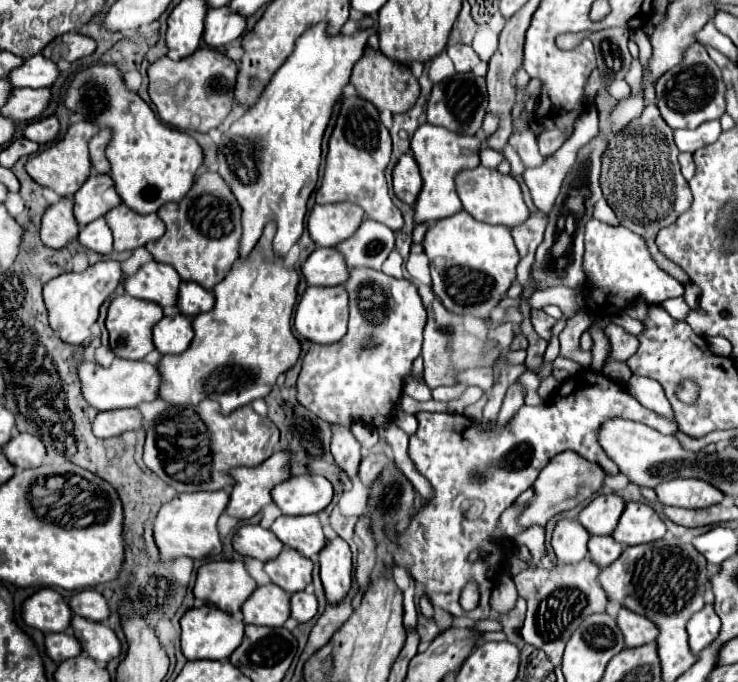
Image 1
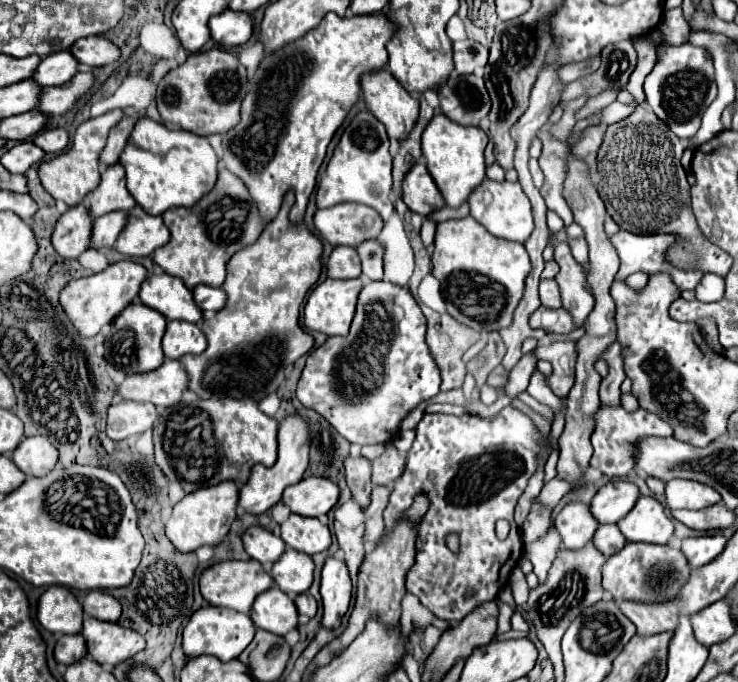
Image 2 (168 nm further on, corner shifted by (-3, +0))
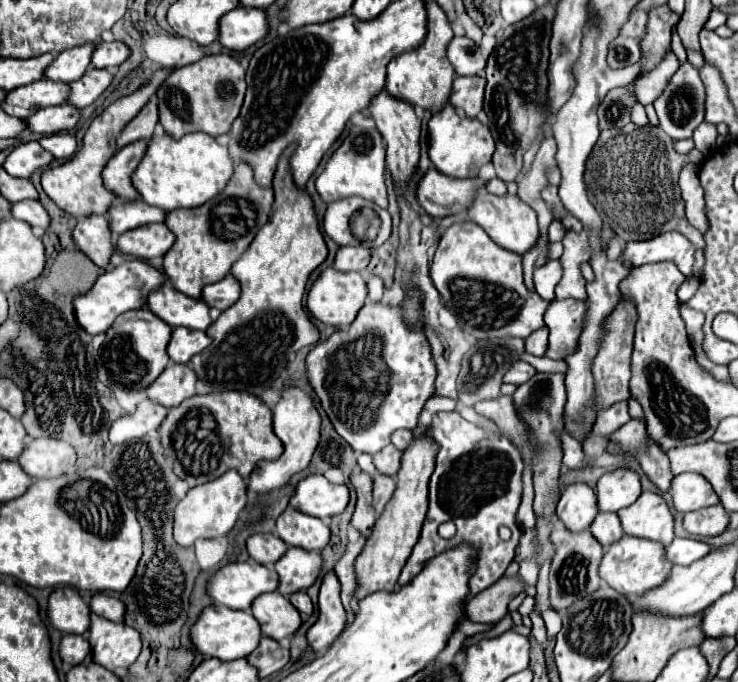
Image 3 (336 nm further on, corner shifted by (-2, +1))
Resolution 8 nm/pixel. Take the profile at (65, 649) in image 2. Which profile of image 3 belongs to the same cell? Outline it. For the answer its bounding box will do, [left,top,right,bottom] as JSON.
[59,634,91,664]

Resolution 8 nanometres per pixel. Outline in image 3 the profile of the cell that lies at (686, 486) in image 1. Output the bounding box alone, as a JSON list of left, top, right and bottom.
[671,472,719,512]

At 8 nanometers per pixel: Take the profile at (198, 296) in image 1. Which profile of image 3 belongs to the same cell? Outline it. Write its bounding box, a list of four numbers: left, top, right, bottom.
[203,274,241,310]

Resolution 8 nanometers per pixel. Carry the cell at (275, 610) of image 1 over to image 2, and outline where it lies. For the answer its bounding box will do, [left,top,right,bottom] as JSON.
[250,585,298,635]

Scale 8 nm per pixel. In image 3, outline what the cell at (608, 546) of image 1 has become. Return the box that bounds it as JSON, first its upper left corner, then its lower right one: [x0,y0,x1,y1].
[591,512,625,548]

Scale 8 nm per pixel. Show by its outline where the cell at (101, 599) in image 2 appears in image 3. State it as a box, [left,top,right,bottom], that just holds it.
[91,594,125,622]

